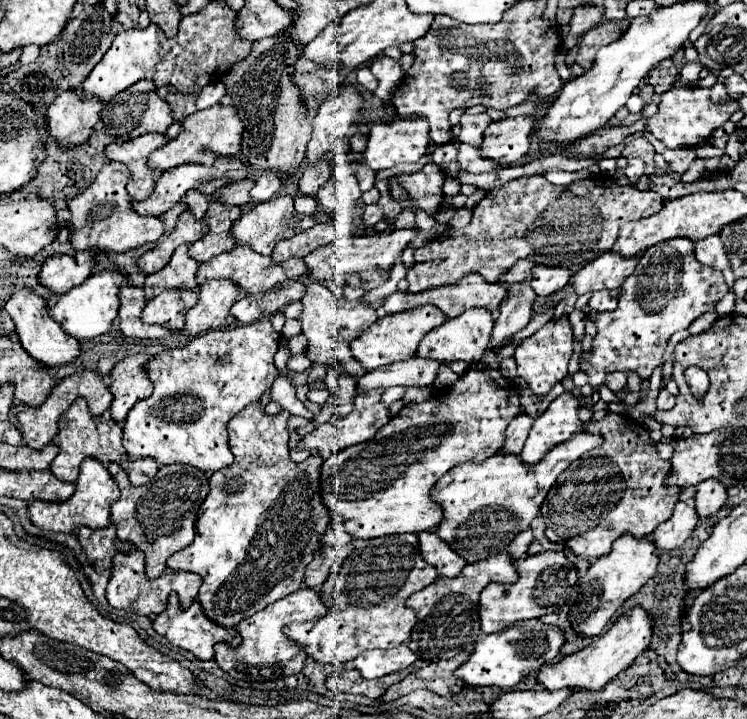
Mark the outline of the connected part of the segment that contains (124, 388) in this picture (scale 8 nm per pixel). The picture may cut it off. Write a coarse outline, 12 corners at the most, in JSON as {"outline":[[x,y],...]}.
{"outline":[[133,354],[111,370],[111,418],[153,392],[147,374],[151,356]]}

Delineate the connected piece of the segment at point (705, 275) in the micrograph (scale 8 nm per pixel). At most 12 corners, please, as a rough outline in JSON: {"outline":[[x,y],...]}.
{"outline":[[693,240],[647,248],[597,326],[589,384],[649,378],[729,288]]}

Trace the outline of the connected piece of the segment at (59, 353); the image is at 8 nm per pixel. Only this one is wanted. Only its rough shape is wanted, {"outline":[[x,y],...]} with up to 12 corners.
{"outline":[[19,288],[5,304],[23,348],[45,366],[79,356],[47,300]]}

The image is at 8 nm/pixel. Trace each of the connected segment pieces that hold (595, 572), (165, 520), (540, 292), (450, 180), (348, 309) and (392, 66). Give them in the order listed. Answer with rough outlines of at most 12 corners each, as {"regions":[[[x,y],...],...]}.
{"regions":[[[623,534],[581,578],[571,624],[601,634],[659,564]],[[161,466],[121,486],[111,520],[145,552],[157,578],[193,542],[209,478],[195,466]],[[535,266],[531,288],[549,296],[571,278],[565,266]],[[445,177],[442,190],[445,196],[460,194],[460,182],[455,177]],[[307,284],[299,316],[313,364],[337,362],[356,380],[367,371],[349,342],[375,310]],[[377,56],[369,70],[379,80],[375,96],[383,102],[405,76],[399,62]]]}

